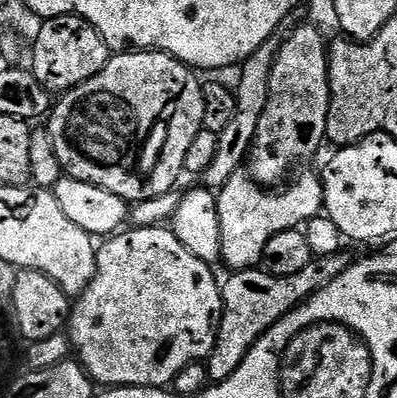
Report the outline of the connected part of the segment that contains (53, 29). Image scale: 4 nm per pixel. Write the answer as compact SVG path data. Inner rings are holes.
M58 16L40 23L39 33L35 36L35 45L31 48L29 70L53 94L66 94L78 84L89 82L107 65L112 49L101 38L101 34L88 20L79 16Z

